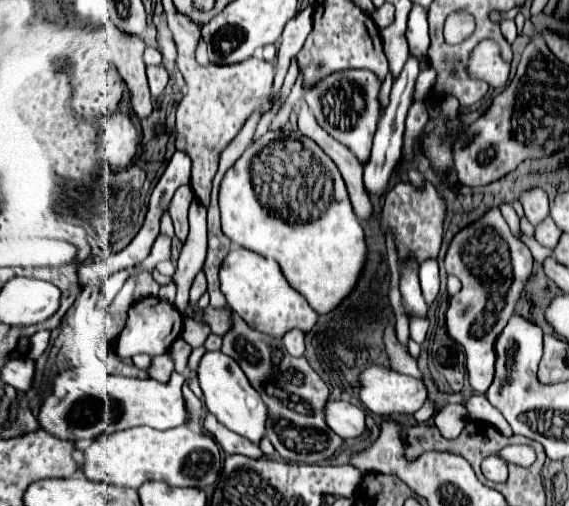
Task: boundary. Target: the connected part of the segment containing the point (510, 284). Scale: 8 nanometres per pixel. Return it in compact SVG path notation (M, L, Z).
M490 209L482 219L462 229L452 239L444 263L446 271L462 281L460 293L450 299L450 307L446 311L448 335L464 347L472 389L486 393L494 379L494 341L514 315L514 307L532 275L534 259L530 249L510 233L502 213L498 209Z

